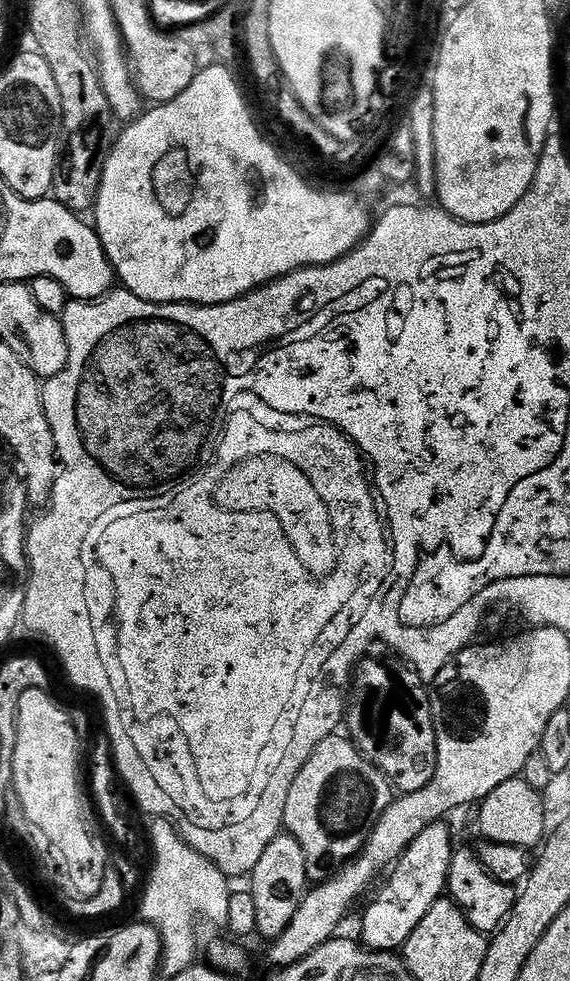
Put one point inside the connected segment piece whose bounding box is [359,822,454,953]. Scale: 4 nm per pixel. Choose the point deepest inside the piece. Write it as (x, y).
(419, 879)

